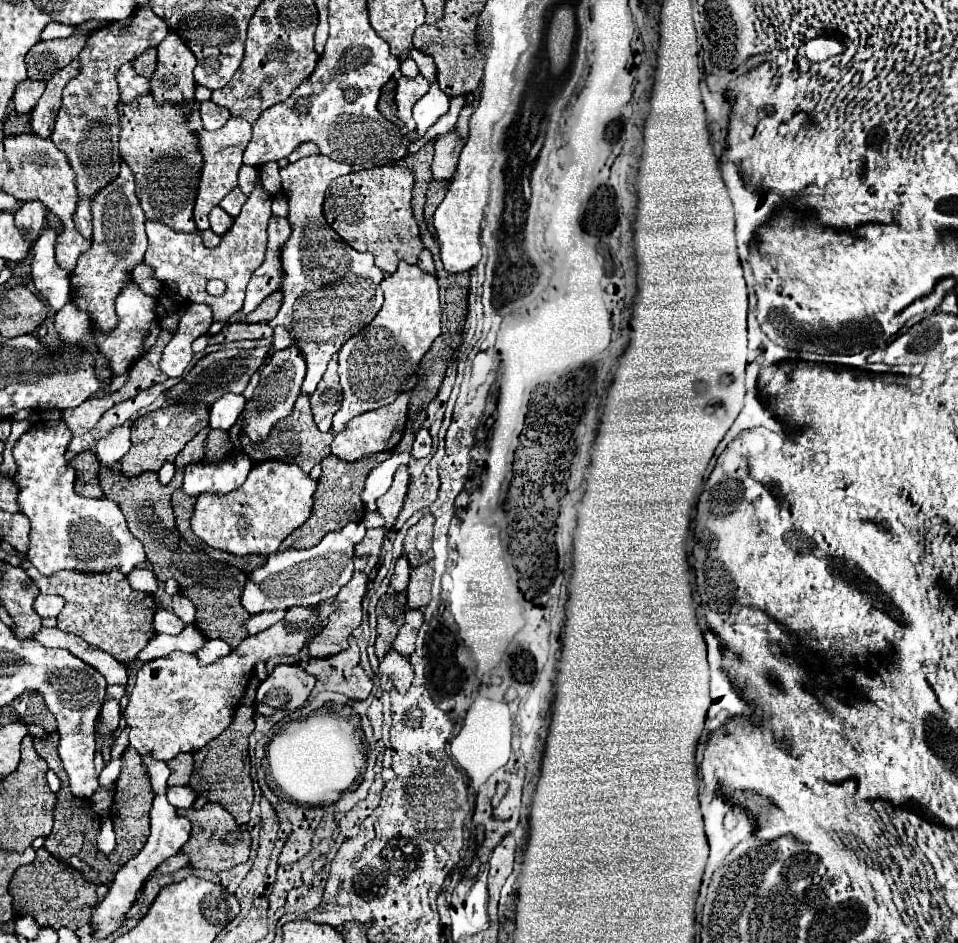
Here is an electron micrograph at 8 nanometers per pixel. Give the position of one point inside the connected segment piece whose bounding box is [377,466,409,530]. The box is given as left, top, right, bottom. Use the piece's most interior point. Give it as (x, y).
(391, 502)

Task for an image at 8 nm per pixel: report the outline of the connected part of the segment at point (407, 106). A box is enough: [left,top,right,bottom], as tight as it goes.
[395,74,429,130]

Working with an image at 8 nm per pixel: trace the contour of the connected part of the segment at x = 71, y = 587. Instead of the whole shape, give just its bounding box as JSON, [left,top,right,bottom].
[19,554,163,668]

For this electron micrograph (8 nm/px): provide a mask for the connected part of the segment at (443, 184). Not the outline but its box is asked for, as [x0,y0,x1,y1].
[425,180,451,232]

